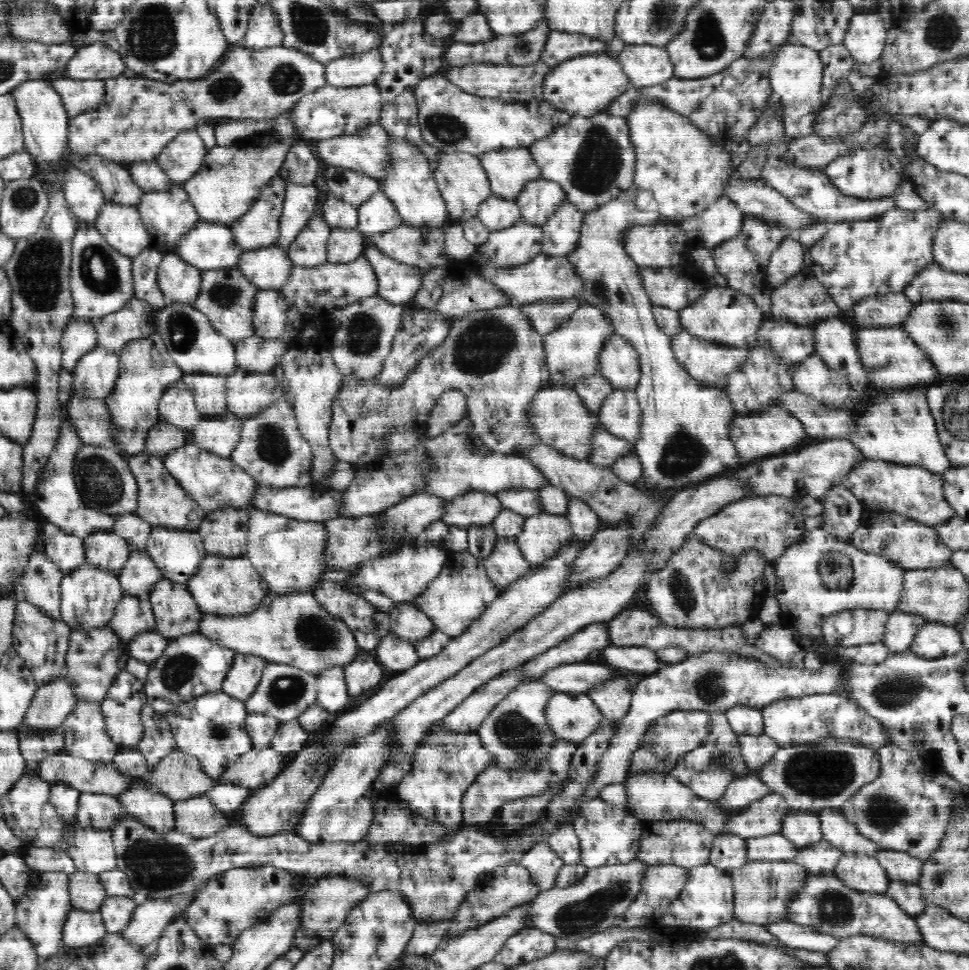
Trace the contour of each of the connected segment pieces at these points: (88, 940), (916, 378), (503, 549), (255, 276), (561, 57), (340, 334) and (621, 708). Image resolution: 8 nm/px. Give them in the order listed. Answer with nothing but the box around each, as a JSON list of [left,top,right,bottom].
[[62,910,106,949],[856,325,939,390],[484,536,532,591],[236,245,294,289],[540,30,606,67],[330,295,405,379],[586,677,632,724]]

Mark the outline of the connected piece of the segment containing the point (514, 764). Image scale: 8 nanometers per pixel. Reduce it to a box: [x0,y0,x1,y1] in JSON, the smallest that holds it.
[476,680,560,770]

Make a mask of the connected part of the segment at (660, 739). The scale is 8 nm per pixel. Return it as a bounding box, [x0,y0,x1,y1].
[628,709,711,778]

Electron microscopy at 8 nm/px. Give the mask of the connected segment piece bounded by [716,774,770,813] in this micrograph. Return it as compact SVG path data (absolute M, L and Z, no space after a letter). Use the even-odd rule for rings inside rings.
M749 774L747 777L732 780L732 784L728 784L724 796L716 803L724 810L734 813L744 809L752 802L760 800L768 793L770 793L768 786L762 783L758 776Z

